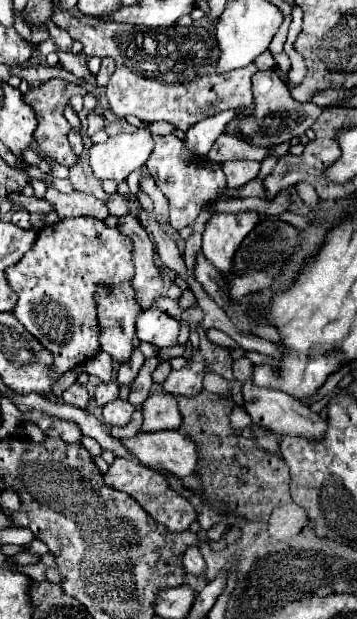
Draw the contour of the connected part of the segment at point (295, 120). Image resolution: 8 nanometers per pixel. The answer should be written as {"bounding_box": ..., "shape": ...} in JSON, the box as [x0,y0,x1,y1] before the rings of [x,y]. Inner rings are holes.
{"bounding_box":[243,70,319,146],"shape":[[[263,70],[257,72],[253,78],[253,94],[255,94],[255,122],[243,122],[243,134],[249,138],[247,142],[255,144],[255,146],[275,146],[281,142],[289,142],[291,138],[301,136],[307,128],[311,128],[311,124],[315,122],[315,118],[319,116],[319,106],[307,102],[295,102],[285,86],[285,82],[279,80],[277,72],[271,70]]]}

